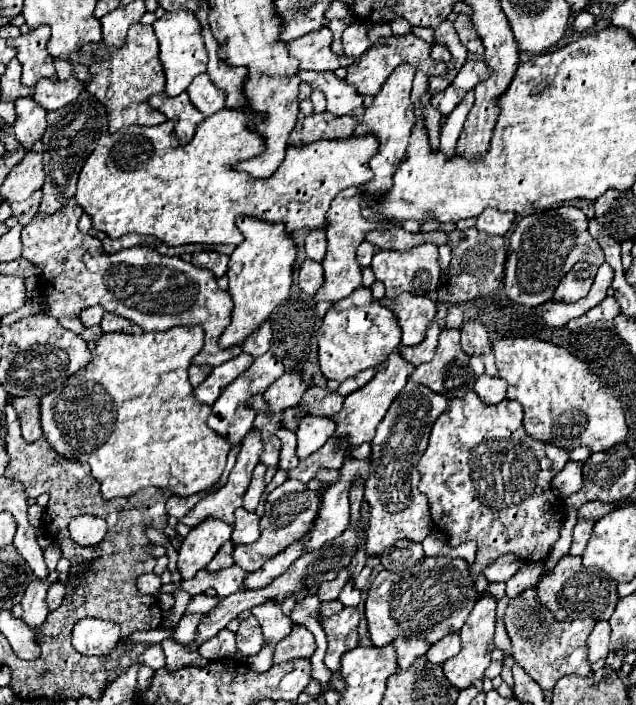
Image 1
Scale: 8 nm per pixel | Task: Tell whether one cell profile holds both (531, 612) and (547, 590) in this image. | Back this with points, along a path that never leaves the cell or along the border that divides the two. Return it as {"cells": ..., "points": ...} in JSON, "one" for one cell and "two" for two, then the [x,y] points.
{"cells":"two","points":[[535,588],[536,600],[540,602],[540,606],[548,609],[549,613],[552,613],[552,616],[558,622],[586,618],[594,618],[597,621]]}

